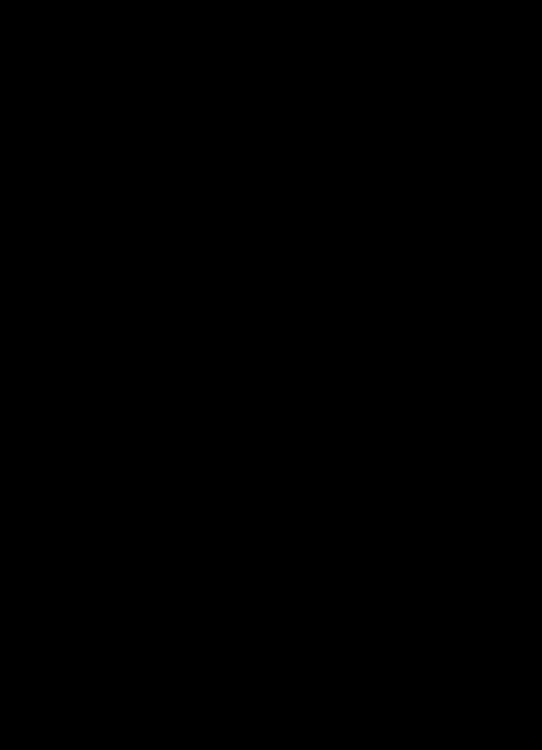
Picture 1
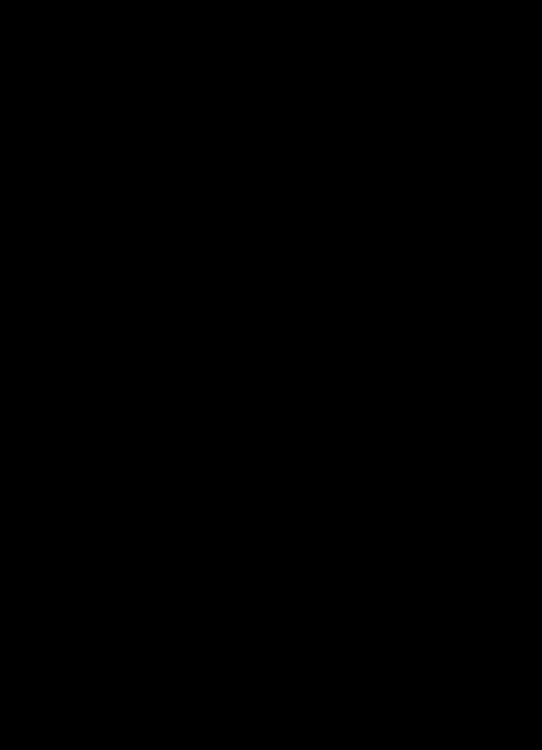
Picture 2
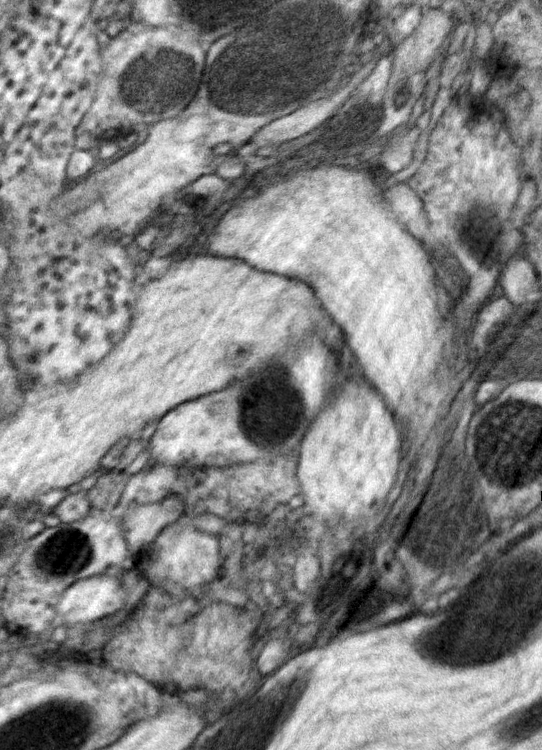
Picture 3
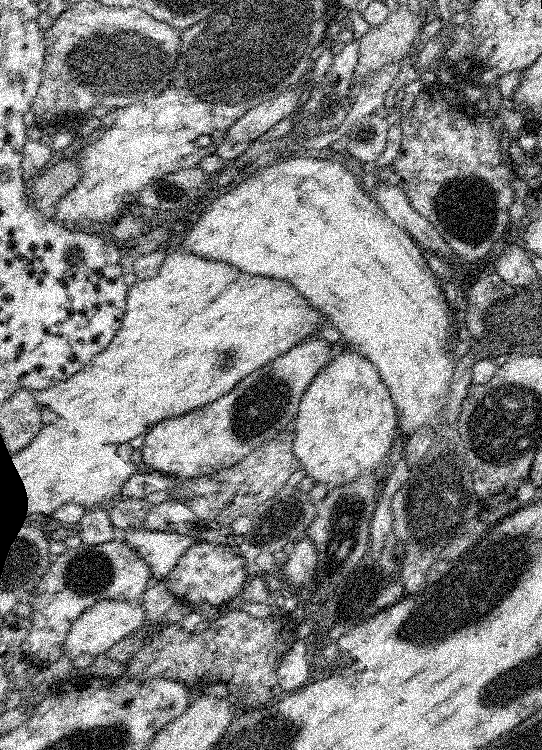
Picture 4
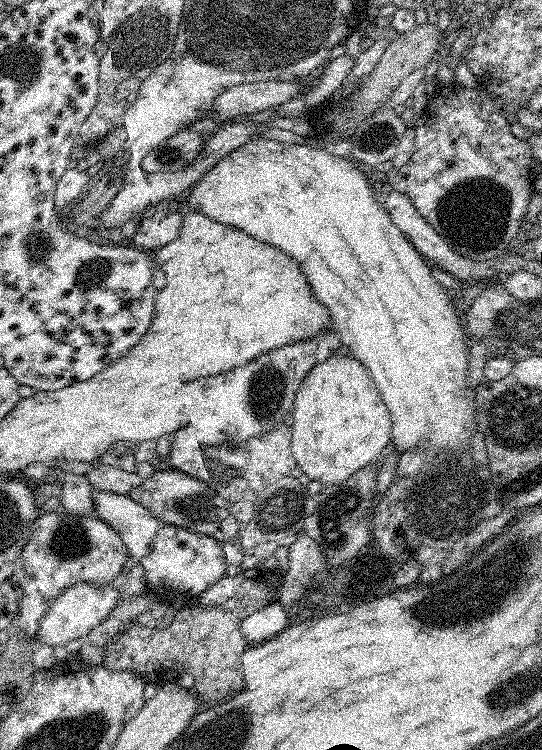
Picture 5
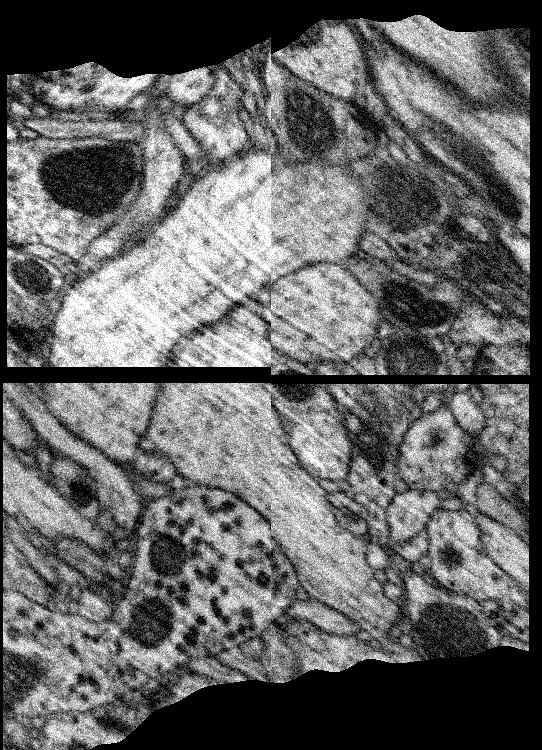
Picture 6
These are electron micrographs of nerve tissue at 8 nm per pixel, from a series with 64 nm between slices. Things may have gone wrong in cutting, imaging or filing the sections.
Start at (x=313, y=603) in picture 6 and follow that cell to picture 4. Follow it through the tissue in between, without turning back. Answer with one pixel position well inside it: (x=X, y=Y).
(x=20, y=422)

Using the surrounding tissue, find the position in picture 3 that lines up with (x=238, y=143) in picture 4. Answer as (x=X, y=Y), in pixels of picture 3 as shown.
(x=259, y=149)

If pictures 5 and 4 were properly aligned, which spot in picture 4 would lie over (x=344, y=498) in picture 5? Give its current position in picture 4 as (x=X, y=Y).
(x=350, y=495)

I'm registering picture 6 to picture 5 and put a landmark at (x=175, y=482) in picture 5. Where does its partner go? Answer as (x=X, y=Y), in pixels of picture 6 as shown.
(x=362, y=476)

